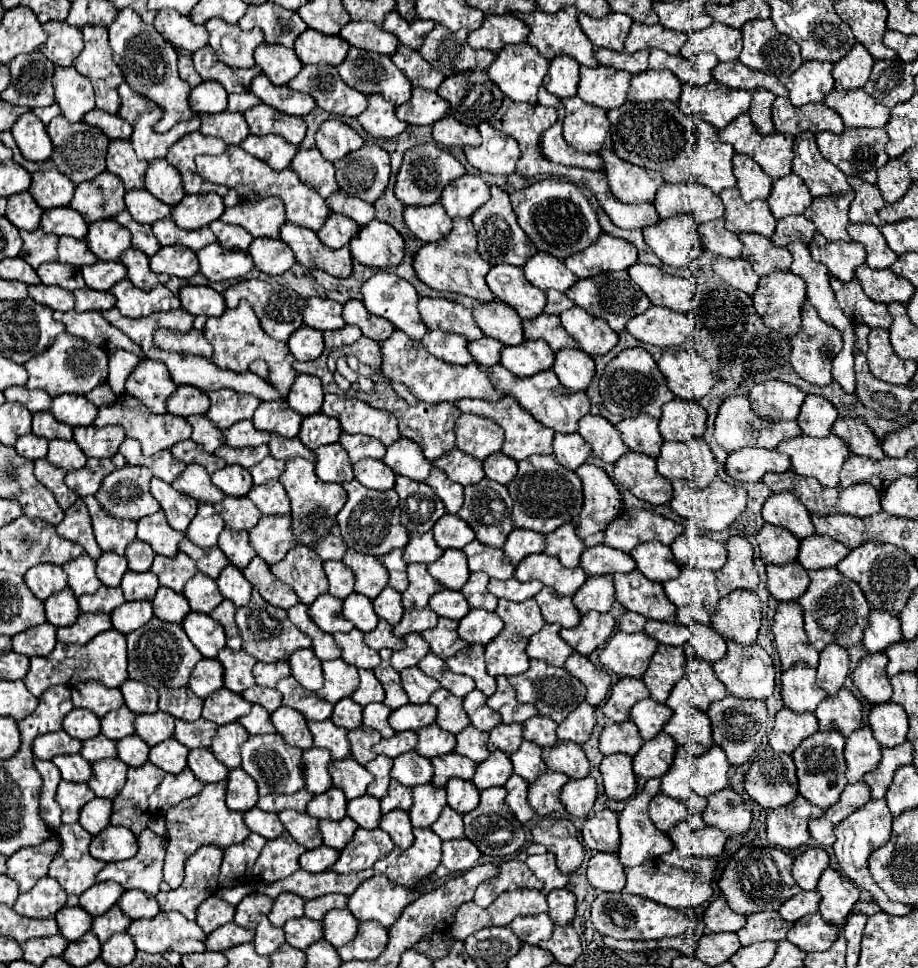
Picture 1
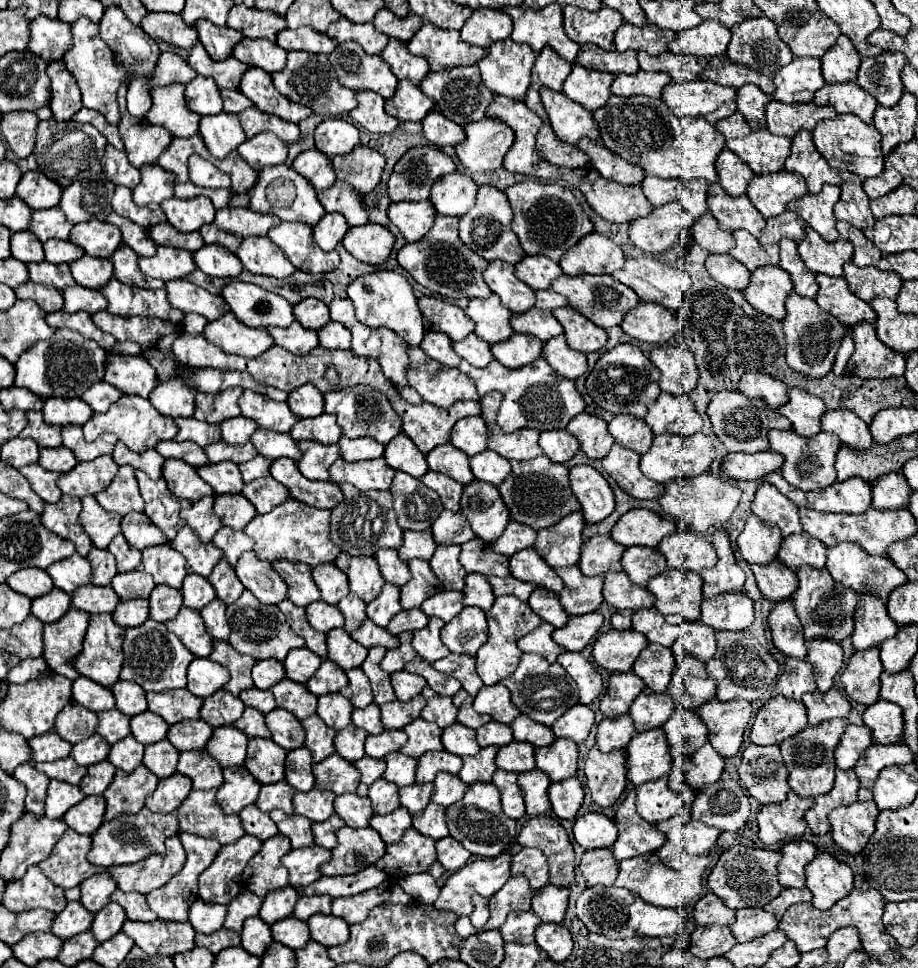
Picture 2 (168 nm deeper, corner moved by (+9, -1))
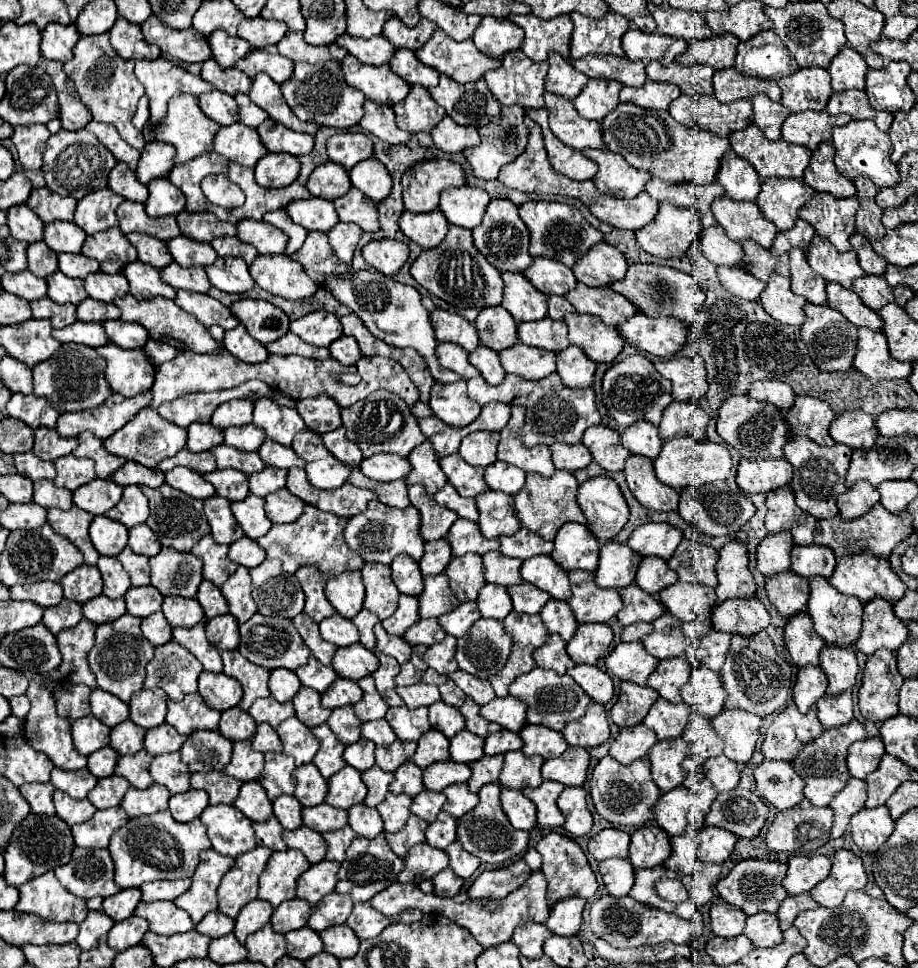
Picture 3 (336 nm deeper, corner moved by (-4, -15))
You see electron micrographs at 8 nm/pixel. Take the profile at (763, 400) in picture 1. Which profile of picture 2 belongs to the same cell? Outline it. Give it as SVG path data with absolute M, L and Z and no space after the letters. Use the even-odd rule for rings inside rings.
M748 371L738 383L738 391L744 393L746 397L766 401L766 405L774 411L788 403L788 387L782 381L758 371Z

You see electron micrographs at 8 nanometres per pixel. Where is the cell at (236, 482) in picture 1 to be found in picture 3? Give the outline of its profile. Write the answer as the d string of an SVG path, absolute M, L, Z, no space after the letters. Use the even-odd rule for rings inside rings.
M217 469L203 475L217 491L217 495L229 501L243 501L249 495L247 475L237 469Z

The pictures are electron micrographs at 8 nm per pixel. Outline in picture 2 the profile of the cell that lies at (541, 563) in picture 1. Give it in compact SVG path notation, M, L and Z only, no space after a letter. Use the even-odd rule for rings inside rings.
M532 547L510 557L510 573L520 581L536 583L538 587L550 589L554 593L562 589L562 581L556 571Z

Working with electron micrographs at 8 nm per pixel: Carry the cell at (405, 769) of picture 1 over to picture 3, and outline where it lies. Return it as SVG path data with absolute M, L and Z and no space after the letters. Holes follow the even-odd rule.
M411 761L403 763L397 771L395 771L395 781L391 783L391 793L399 795L399 793L405 793L405 795L419 795L423 791L423 771L413 765Z

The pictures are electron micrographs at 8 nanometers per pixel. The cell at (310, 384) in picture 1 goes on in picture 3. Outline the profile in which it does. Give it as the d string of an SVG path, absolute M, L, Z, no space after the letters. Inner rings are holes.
M325 395L301 399L297 401L295 409L305 425L317 433L329 433L341 427L341 409L333 399Z

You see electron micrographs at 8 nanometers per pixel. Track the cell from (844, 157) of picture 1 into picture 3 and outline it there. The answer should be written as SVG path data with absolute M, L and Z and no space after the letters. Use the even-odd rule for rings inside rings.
M849 121L845 127L833 129L833 147L835 147L835 165L837 171L849 179L855 177L867 177L877 187L891 187L899 183L899 171L897 165L891 163L891 139L887 133L879 131L871 121Z

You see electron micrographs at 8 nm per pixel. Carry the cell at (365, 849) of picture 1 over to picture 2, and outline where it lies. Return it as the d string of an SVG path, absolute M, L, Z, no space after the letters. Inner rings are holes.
M372 827L338 831L338 847L332 849L332 859L322 865L322 875L352 875L374 865L386 853L386 843Z

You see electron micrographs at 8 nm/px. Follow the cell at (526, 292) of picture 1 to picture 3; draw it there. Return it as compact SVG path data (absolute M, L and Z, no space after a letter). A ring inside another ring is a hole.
M505 271L501 277L505 281L505 297L501 305L511 311L517 323L537 321L547 315L547 297L537 291L523 273Z

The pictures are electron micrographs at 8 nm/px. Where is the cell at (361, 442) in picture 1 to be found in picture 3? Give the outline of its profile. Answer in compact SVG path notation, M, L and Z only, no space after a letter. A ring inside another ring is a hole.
M375 455L369 459L363 459L359 469L375 481L397 481L405 479L411 471L411 463L399 455Z

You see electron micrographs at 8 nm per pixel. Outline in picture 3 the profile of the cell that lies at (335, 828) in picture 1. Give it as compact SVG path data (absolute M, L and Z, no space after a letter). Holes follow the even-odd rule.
M345 825L343 829L339 829L339 831L331 831L331 833L325 833L323 835L323 839L325 839L325 843L327 843L327 855L325 855L325 859L329 859L329 861L343 861L345 859L345 851L347 851L347 847L349 847L349 843L353 841L357 837L357 833L349 827L349 825Z

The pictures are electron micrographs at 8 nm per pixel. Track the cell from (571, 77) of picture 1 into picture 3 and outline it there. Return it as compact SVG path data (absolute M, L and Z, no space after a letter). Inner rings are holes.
M551 53L547 61L549 61L549 73L545 79L545 89L549 93L575 99L581 93L583 85L589 81L589 77L575 71L575 67L557 53Z

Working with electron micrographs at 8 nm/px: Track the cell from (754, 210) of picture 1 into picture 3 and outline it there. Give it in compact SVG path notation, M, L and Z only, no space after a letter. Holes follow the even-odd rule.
M723 195L713 203L713 215L725 229L727 237L733 241L753 239L769 249L777 235L777 227L769 219L765 219L757 203L753 201L733 201Z

